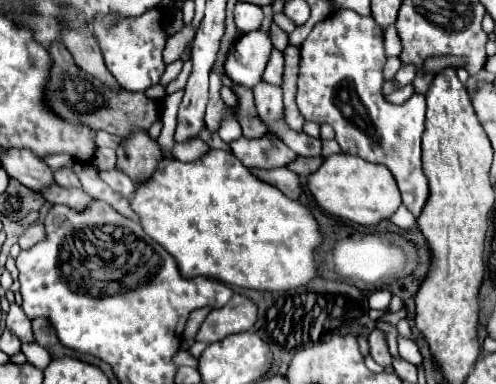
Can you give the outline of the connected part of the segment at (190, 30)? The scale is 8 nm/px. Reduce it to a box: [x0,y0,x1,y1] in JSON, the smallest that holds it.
[164,26,196,64]

